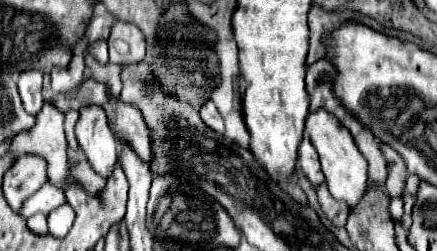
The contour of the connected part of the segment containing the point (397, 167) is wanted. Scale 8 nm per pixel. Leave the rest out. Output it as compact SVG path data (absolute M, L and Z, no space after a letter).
M387 144L381 146L387 162L389 162L389 178L387 178L387 190L391 196L401 196L405 190L405 180L409 176L405 168L405 160Z

